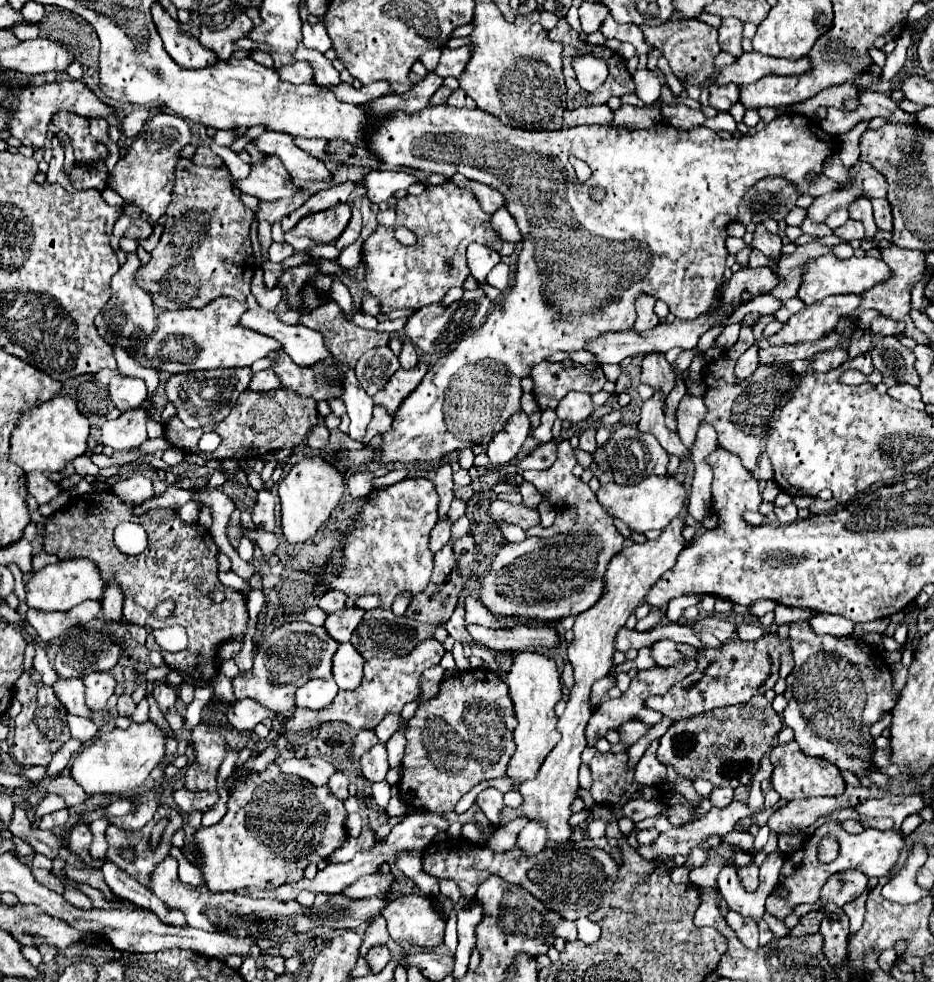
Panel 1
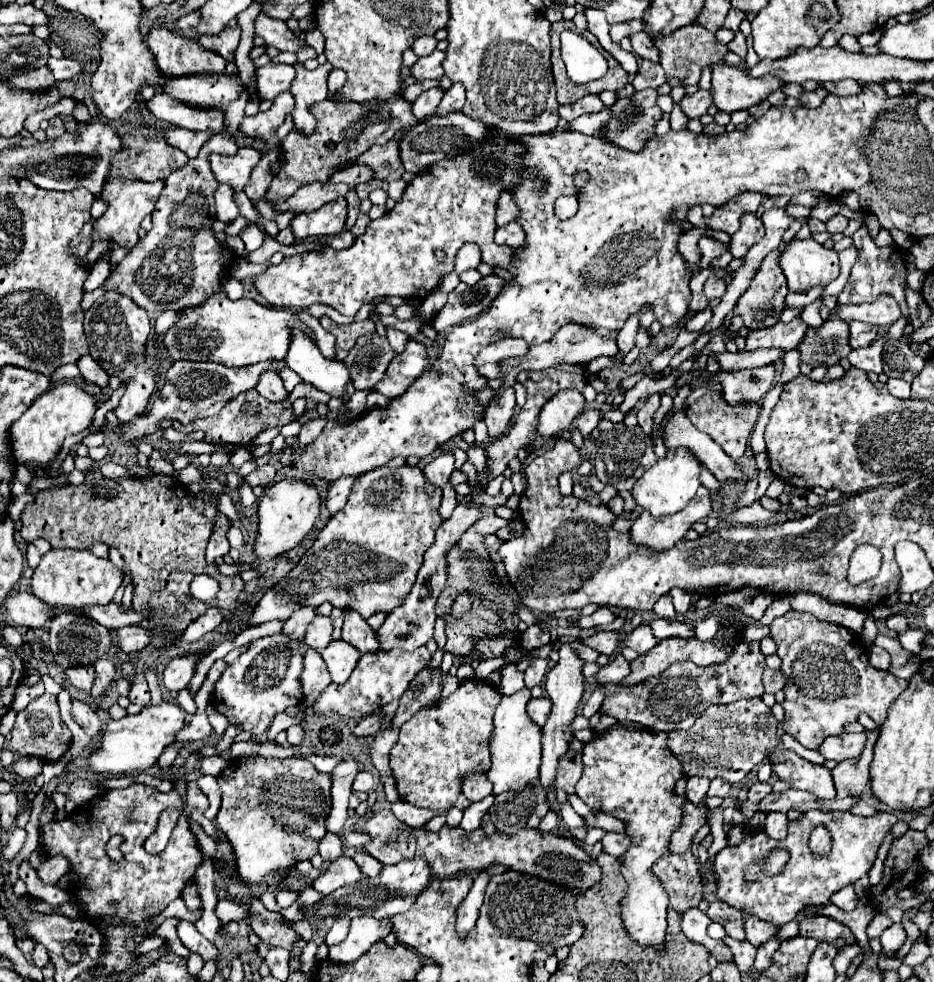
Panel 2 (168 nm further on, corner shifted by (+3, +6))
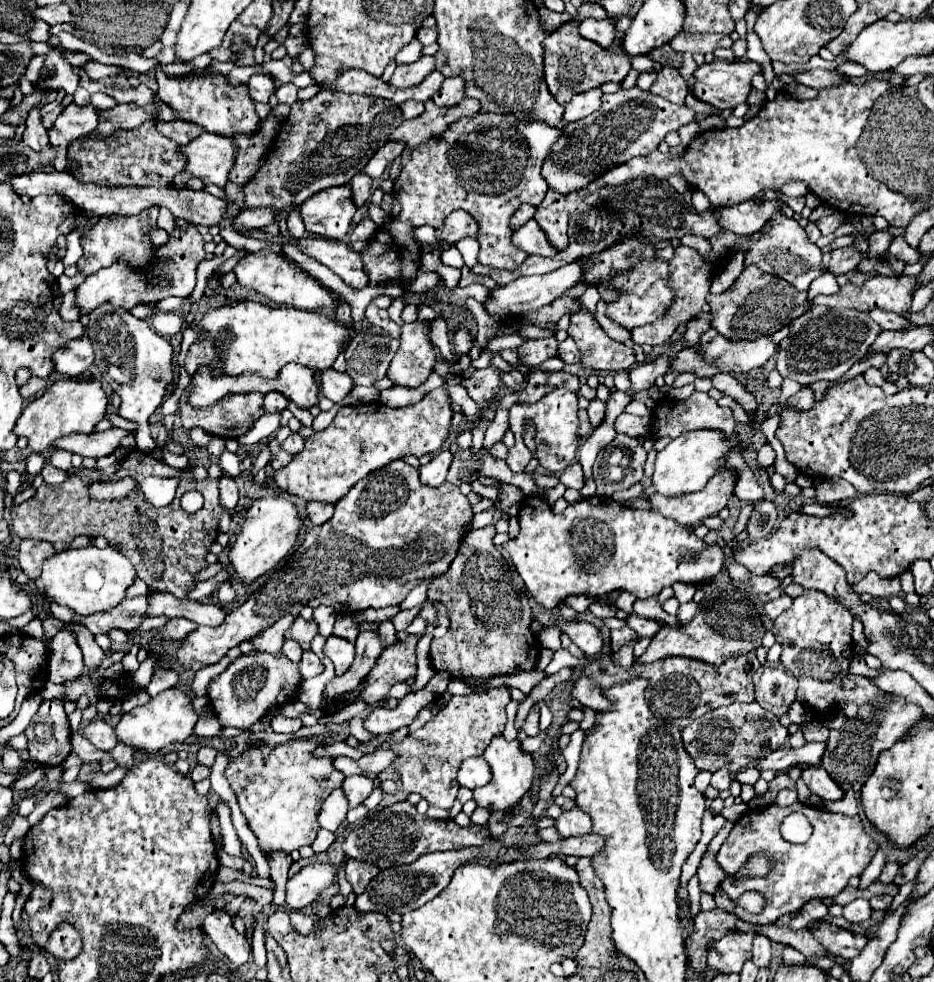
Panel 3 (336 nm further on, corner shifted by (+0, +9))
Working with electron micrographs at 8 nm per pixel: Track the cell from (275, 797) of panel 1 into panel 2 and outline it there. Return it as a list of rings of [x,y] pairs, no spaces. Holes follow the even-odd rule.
[[[238,757],[218,775],[222,789],[222,807],[214,825],[224,833],[236,857],[236,879],[244,885],[260,883],[268,873],[294,867],[318,853],[318,845],[326,835],[326,811],[330,811],[330,775],[322,775],[304,757],[276,759],[276,757]]]

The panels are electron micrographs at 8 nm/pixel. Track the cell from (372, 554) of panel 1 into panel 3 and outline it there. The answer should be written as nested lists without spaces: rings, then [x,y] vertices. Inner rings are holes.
[[[403,460],[389,462],[387,466],[367,474],[351,492],[335,504],[335,514],[321,526],[307,530],[303,544],[277,568],[267,582],[249,596],[245,604],[231,610],[225,622],[217,628],[199,626],[191,632],[179,652],[177,660],[183,670],[199,670],[211,664],[217,664],[233,646],[247,642],[273,626],[285,614],[299,614],[303,606],[317,608],[317,606],[331,606],[337,614],[355,614],[365,608],[387,608],[399,606],[405,596],[419,586],[423,580],[441,576],[449,564],[453,562],[463,536],[471,530],[473,510],[467,496],[461,494],[459,486],[445,482],[439,488],[431,488],[419,482],[419,474],[413,466],[405,464]]]

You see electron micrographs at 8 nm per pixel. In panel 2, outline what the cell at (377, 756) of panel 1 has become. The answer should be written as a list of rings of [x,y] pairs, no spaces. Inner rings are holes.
[[[366,769],[356,775],[354,785],[352,785],[352,789],[356,789],[356,791],[370,791],[372,787],[374,787],[374,775]]]

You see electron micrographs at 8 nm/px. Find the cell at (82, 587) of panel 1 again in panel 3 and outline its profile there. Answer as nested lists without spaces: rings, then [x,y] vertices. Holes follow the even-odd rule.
[[[87,546],[81,550],[63,550],[57,552],[51,560],[45,560],[41,578],[49,596],[53,596],[57,604],[67,606],[81,616],[89,616],[95,612],[111,610],[125,598],[125,590],[135,580],[135,568],[111,546],[107,546],[105,550]]]

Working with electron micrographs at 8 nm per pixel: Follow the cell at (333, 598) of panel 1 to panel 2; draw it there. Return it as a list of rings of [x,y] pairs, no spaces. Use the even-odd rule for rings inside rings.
[[[300,607],[292,619],[288,619],[288,623],[284,623],[284,633],[290,635],[292,639],[302,639],[306,635],[306,627],[308,623],[318,615],[318,609],[316,607]]]

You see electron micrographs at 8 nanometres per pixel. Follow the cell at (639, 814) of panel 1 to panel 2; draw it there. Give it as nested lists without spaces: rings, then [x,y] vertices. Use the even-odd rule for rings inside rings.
[[[566,801],[566,803],[562,805],[562,809],[560,809],[560,819],[562,819],[562,823],[564,823],[566,827],[570,827],[570,829],[576,829],[576,827],[580,827],[580,829],[588,829],[586,819],[580,817],[580,815],[572,809],[572,805],[570,805],[568,801]]]

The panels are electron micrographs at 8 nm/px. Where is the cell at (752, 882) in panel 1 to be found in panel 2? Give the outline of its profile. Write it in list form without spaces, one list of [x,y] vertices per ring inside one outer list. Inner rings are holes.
[[[808,811],[800,821],[788,825],[788,837],[784,841],[774,841],[766,837],[764,831],[748,833],[746,841],[738,847],[724,847],[714,859],[714,871],[718,875],[718,899],[742,909],[746,915],[756,915],[774,925],[784,925],[796,917],[796,913],[806,905],[824,905],[830,895],[840,887],[846,887],[860,877],[864,877],[874,865],[876,851],[884,839],[884,833],[896,823],[894,813],[878,813],[874,817],[856,817],[848,811]],[[816,823],[824,823],[834,839],[832,853],[828,857],[814,857],[808,849],[808,835]],[[786,849],[790,859],[786,867],[774,877],[762,877],[760,881],[746,881],[744,869],[750,863],[762,865],[762,861],[774,851]]]

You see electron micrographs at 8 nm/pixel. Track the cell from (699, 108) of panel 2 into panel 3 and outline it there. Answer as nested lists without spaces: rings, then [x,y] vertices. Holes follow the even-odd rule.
[[[637,86],[629,90],[617,90],[615,94],[603,94],[601,108],[597,112],[561,128],[563,134],[551,146],[551,152],[541,168],[541,176],[549,188],[559,194],[587,188],[587,184],[603,172],[625,164],[635,156],[645,156],[657,150],[669,132],[693,122],[693,118],[695,112],[685,104],[667,104],[667,100],[661,96],[655,96],[649,90],[641,90]]]

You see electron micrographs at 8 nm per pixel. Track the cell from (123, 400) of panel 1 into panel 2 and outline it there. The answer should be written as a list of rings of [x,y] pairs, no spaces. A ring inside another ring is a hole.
[[[84,355],[84,359],[80,359],[80,363],[78,363],[78,367],[80,367],[80,373],[82,373],[82,377],[86,379],[86,381],[90,381],[90,383],[96,383],[98,387],[108,387],[108,381],[110,381],[110,375],[90,357],[90,355]]]

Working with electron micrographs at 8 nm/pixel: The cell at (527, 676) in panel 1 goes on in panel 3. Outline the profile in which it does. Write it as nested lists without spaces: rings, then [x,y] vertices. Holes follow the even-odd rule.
[[[499,736],[499,738],[495,738],[489,744],[489,748],[483,754],[483,758],[491,766],[493,776],[491,776],[489,784],[473,790],[473,800],[477,802],[477,806],[493,810],[493,812],[507,812],[507,810],[515,808],[519,804],[519,800],[527,794],[531,784],[533,784],[533,770],[535,770],[535,766],[533,766],[531,754],[525,754],[519,748],[519,740],[507,742],[503,736]]]

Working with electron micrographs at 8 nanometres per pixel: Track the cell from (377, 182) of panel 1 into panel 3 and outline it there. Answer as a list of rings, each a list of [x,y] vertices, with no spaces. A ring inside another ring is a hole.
[[[251,208],[251,210],[243,210],[235,218],[233,230],[237,234],[241,234],[241,236],[247,236],[251,230],[263,228],[263,226],[271,224],[273,222],[273,212],[275,212],[275,208]]]

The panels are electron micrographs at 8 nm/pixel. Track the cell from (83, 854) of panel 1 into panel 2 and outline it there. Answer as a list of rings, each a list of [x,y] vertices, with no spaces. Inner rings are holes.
[[[58,855],[58,857],[50,857],[46,859],[46,863],[38,869],[38,877],[48,883],[48,885],[54,885],[64,873],[70,871],[70,863],[66,861],[66,857]]]

